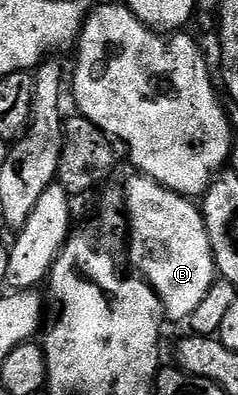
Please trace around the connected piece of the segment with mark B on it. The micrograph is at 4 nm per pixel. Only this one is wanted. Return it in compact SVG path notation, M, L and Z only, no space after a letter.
M133 175L125 185L125 209L130 263L156 291L157 297L161 300L164 316L170 317L173 321L184 322L196 307L203 303L218 276L217 265L213 262L211 239L207 235L207 227L200 208L190 198L180 197L175 191L155 183L150 177Z

